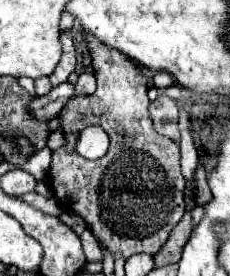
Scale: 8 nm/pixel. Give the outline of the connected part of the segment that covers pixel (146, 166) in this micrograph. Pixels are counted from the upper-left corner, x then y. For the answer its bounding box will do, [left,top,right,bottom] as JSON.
[52,34,184,258]

